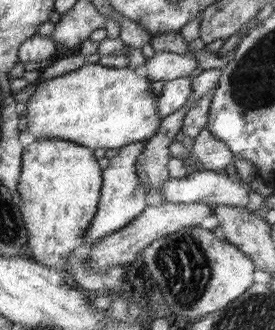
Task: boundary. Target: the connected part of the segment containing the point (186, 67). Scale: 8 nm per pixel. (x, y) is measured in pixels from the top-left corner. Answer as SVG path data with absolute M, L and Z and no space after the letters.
M189 51L184 55L179 53L154 53L151 58L147 59L142 72L150 81L174 81L175 79L188 78L189 75L192 75L192 71L199 66L197 62L197 57L195 55L197 51Z

